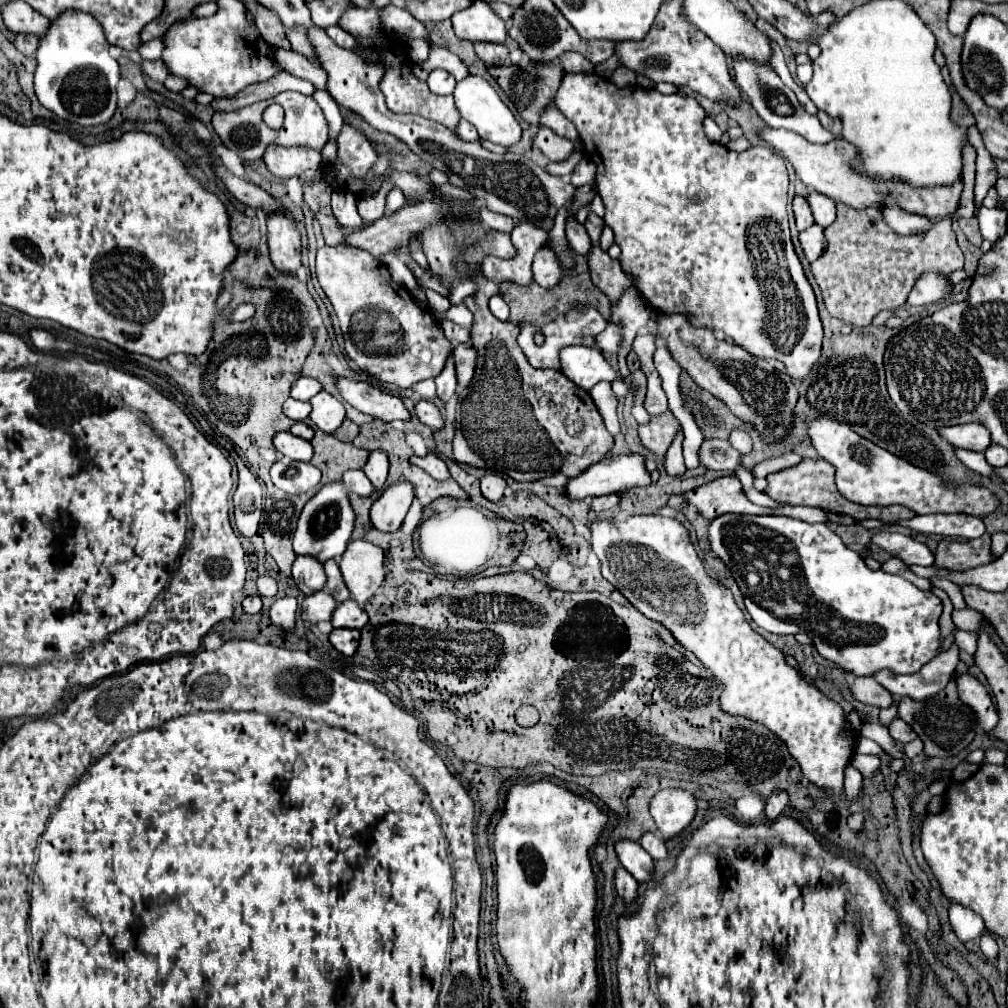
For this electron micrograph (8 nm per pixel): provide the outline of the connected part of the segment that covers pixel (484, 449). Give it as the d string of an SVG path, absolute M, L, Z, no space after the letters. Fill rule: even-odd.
M482 271L480 275L476 275L476 279L468 279L468 281L478 285L478 291L464 299L464 305L474 315L470 339L472 339L472 347L478 351L478 359L476 359L476 371L474 371L472 383L468 383L468 393L458 403L456 437L458 433L462 435L464 447L454 447L454 459L458 463L464 463L476 469L486 469L486 471L510 477L514 481L534 481L534 479L552 477L558 473L570 477L570 475L582 473L586 467L604 459L604 455L612 449L614 439L606 431L604 421L592 397L588 395L588 391L584 391L582 387L576 387L576 383L568 383L562 371L532 367L516 343L516 337L520 331L518 325L496 319L488 309L488 299L498 293L498 285L484 279ZM570 417L576 417L582 423L582 431L576 435L568 433L568 423L572 421Z

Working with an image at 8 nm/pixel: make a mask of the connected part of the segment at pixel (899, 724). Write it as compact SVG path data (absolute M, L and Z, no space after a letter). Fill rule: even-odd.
M894 719L888 729L890 729L892 739L896 739L902 745L906 745L906 743L910 743L910 741L916 739L916 733L912 731L912 727L908 723L904 723L902 719Z

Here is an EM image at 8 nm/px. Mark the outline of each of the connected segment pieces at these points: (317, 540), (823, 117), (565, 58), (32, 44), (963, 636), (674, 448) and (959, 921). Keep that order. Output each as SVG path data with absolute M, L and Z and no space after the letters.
M342 483L324 485L302 509L298 527L294 531L294 553L296 555L312 555L316 561L326 563L328 559L338 559L346 551L354 529L354 511L348 503L346 491Z
M818 111L818 119L820 119L820 123L828 129L828 131L832 131L832 133L840 133L842 131L842 127L840 127L840 119L832 119L828 113L824 113L824 111Z
M564 53L560 59L568 73L592 73L594 71L594 65L580 53Z
M16 35L14 47L16 47L22 55L34 55L38 43L40 43L40 39L38 39L36 35Z
M956 633L956 645L962 649L962 651L968 651L970 655L976 653L976 637L970 635L970 633Z
M678 433L676 439L672 441L666 457L664 457L664 465L662 467L664 467L666 475L670 475L670 477L682 477L686 473L684 457L682 457L682 439L684 439L684 435Z
M950 901L948 915L950 915L952 931L956 933L958 941L968 943L974 937L980 937L984 933L984 921L980 919L980 915L976 915L974 911L968 911L964 907L960 907L960 903L952 903Z

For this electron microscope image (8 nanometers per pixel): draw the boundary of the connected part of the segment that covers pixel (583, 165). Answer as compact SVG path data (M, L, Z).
M582 157L580 163L576 165L572 177L570 177L570 183L574 187L582 187L582 185L588 185L588 183L594 183L594 179L596 179L596 165L590 159Z

